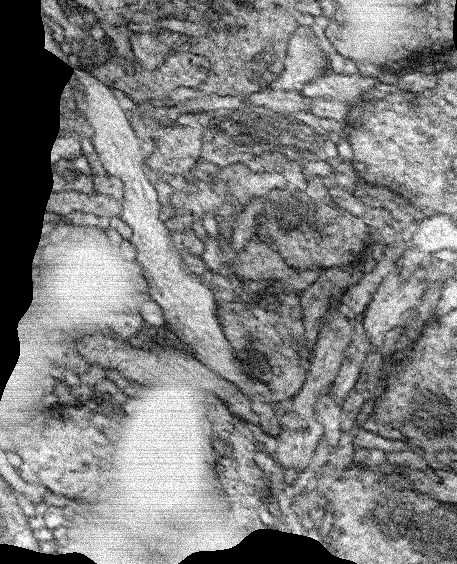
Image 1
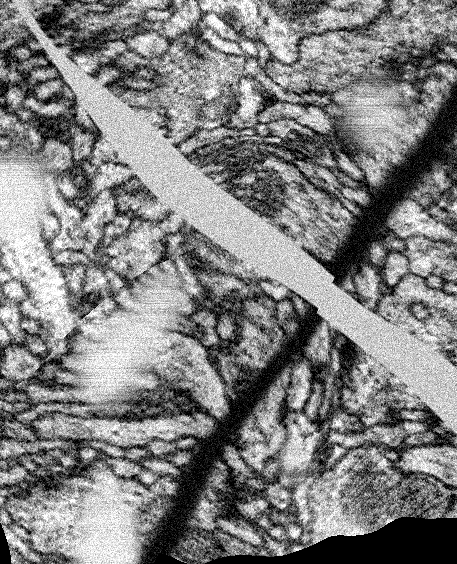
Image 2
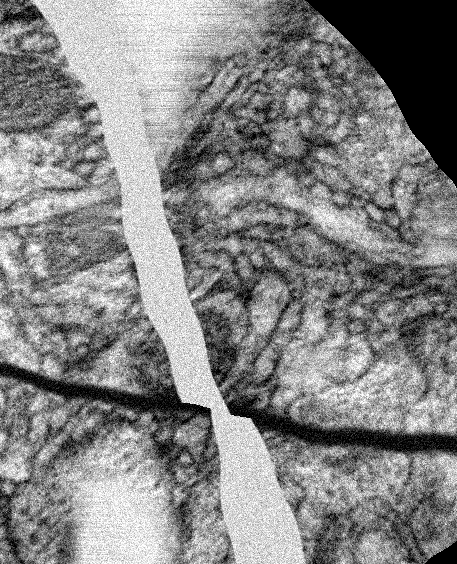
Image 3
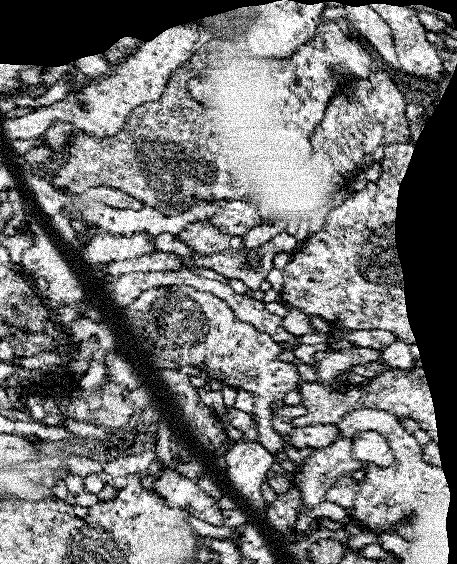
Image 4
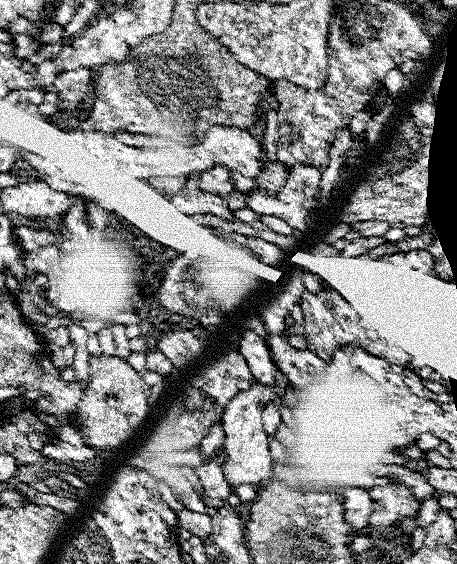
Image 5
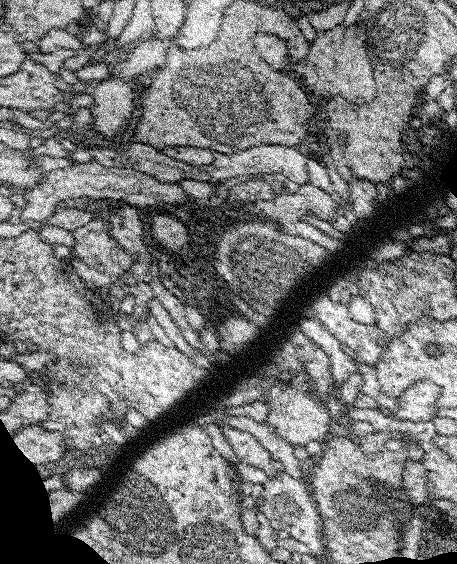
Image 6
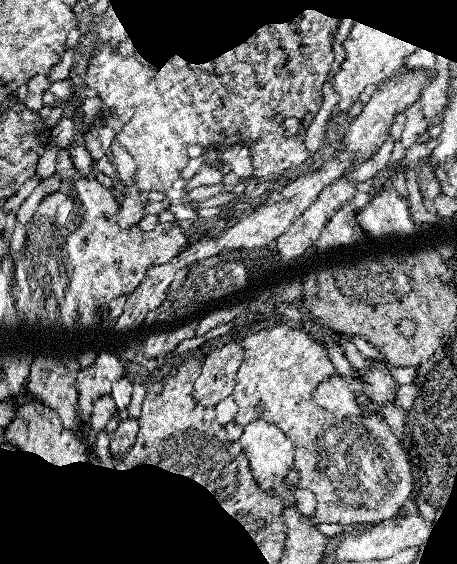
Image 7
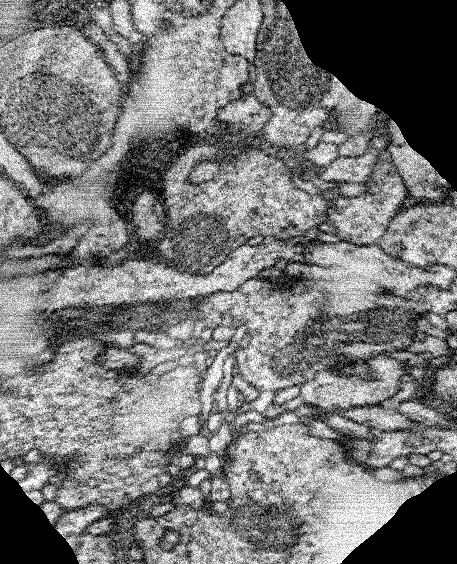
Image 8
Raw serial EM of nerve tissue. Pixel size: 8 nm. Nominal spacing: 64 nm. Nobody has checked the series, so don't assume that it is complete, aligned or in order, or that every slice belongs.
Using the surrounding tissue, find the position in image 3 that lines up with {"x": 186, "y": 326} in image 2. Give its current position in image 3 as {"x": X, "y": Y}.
{"x": 226, "y": 226}

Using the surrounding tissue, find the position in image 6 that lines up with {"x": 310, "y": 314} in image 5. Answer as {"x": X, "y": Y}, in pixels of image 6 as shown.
{"x": 368, "y": 288}

